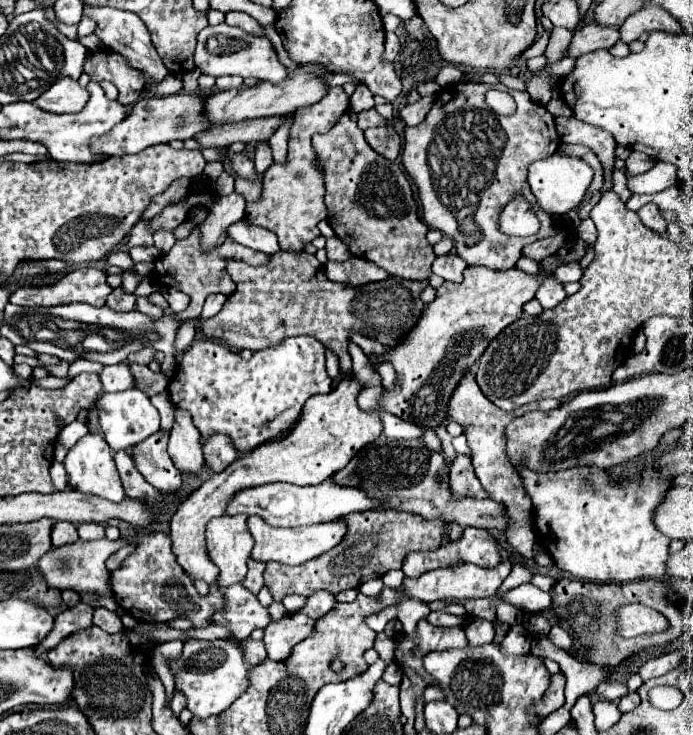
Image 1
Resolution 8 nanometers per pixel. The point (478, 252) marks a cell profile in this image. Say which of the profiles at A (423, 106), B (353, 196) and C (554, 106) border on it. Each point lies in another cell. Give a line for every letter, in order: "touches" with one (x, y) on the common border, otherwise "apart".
A: touches (424, 117)
B: touches (408, 178)
C: touches (550, 111)

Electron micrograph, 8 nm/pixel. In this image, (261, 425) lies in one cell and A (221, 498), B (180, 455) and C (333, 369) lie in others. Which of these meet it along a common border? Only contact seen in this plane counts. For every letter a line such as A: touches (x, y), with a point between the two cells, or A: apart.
A: touches (269, 441)
B: touches (191, 418)
C: touches (325, 365)

